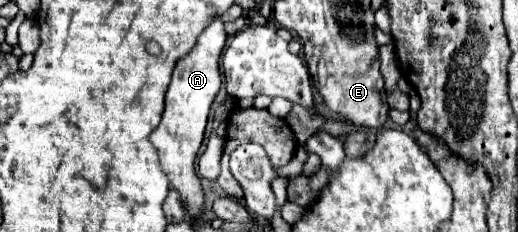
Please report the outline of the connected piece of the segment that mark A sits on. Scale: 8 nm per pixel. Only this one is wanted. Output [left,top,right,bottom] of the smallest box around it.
[150,16,228,216]

